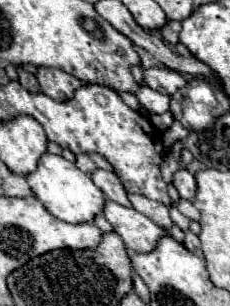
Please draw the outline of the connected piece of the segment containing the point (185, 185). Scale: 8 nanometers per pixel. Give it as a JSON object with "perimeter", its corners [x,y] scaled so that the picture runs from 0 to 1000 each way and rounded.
{"perimeter":[[[804,549],[770,556],[761,575],[752,575],[752,601],[761,601],[761,614],[778,621],[778,641],[787,641],[787,647],[804,647],[804,654],[822,654],[822,660],[848,647],[857,595],[848,595],[848,575],[839,575],[822,556],[804,556]]]}

